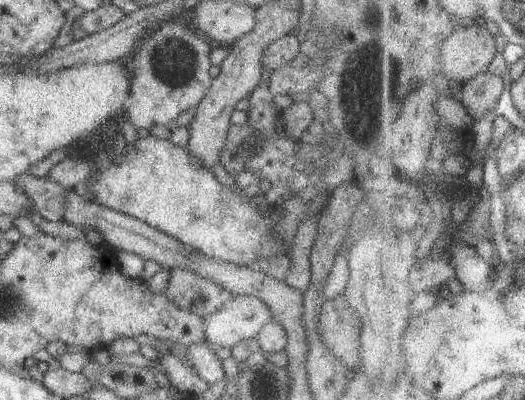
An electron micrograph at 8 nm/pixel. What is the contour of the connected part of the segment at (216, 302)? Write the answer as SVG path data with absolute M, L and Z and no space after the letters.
M173 268L164 295L177 308L189 310L206 319L233 300L234 295L221 288L219 284L199 276L199 272L191 272L189 268Z

